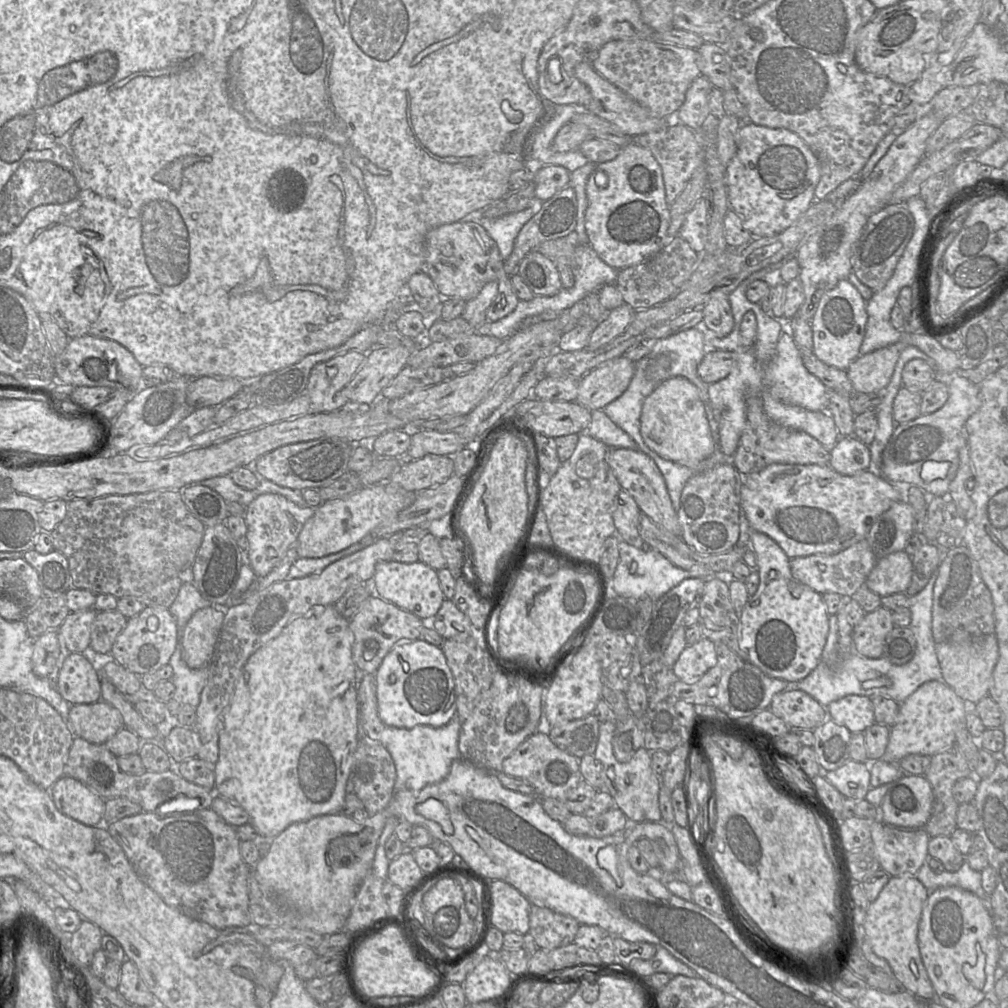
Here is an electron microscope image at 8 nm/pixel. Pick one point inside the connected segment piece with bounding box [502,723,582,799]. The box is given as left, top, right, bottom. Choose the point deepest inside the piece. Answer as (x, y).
(551, 771)

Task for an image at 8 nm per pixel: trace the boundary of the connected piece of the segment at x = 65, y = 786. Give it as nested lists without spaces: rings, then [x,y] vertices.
[[[62,776],[48,789],[56,808],[64,815],[90,827],[105,824],[105,800],[81,781]]]

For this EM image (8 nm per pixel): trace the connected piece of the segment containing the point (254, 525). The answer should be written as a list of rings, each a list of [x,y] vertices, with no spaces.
[[[273,493],[259,495],[246,507],[244,519],[247,526],[248,563],[256,577],[266,576],[285,556],[288,549],[295,545],[304,524],[314,511],[313,507],[299,507],[284,496]]]

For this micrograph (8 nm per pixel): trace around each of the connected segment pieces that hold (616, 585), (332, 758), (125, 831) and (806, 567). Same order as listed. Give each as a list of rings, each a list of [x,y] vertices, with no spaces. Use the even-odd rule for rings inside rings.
[[[622,540],[619,541],[618,549],[620,557],[613,576],[613,590],[618,596],[627,599],[651,598],[656,600],[685,579],[708,579],[714,575],[711,570],[704,567],[693,567],[690,570],[684,570],[675,566],[654,549],[650,548],[648,551],[643,551]],[[631,563],[637,563],[637,570],[633,574],[630,572]]]
[[[334,605],[316,607],[306,615],[293,618],[277,637],[249,657],[237,679],[232,699],[224,714],[224,727],[219,735],[219,758],[214,766],[213,793],[239,804],[249,814],[249,823],[260,837],[274,839],[294,823],[305,822],[320,815],[338,813],[344,806],[346,784],[358,746],[359,721],[357,699],[359,671],[352,655],[353,634],[349,620],[340,615]]]
[[[211,808],[172,816],[141,812],[110,823],[107,832],[121,846],[138,878],[170,907],[217,929],[246,927],[251,923],[248,896],[250,867],[241,858],[240,840],[235,828]]]
[[[863,539],[835,554],[814,554],[792,558],[790,559],[790,569],[795,580],[821,595],[836,593],[842,598],[851,598],[865,584],[877,560],[867,539]]]

